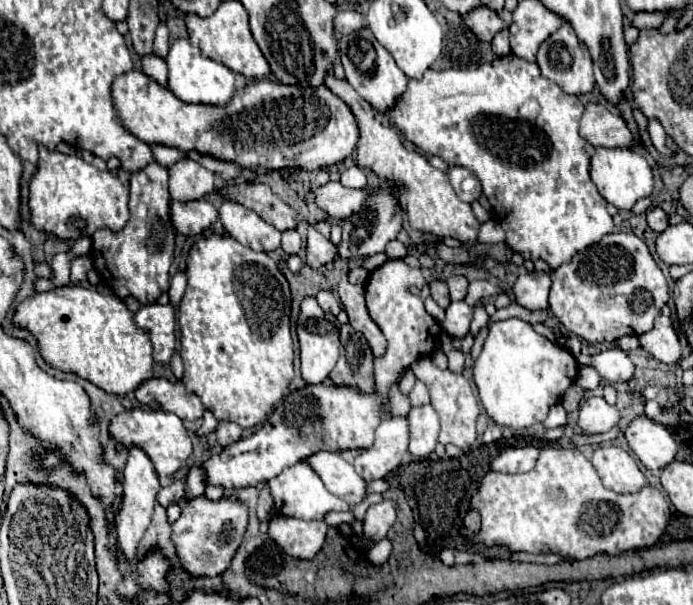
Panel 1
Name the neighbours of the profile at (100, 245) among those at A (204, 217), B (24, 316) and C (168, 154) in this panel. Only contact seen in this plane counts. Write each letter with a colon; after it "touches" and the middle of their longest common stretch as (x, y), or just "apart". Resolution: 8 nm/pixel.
A: touches (170, 218)
B: touches (117, 297)
C: touches (160, 164)

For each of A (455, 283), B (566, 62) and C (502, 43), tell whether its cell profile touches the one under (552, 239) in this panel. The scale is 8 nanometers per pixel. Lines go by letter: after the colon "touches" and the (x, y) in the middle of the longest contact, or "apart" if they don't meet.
A: apart
B: touches (555, 82)
C: touches (503, 56)

